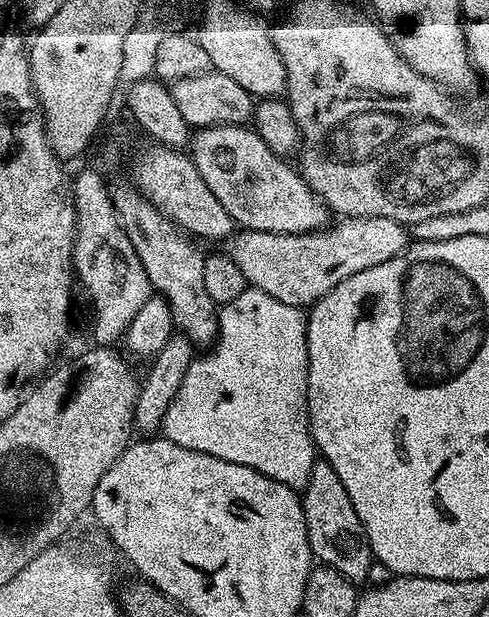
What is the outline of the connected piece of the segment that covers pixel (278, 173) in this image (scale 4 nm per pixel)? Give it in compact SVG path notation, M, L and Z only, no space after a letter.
M247 125L218 126L199 129L190 144L190 157L210 187L210 192L221 201L235 225L254 231L268 231L275 234L304 234L323 229L330 217L328 208L306 184L303 175L280 156L277 156L255 129Z

